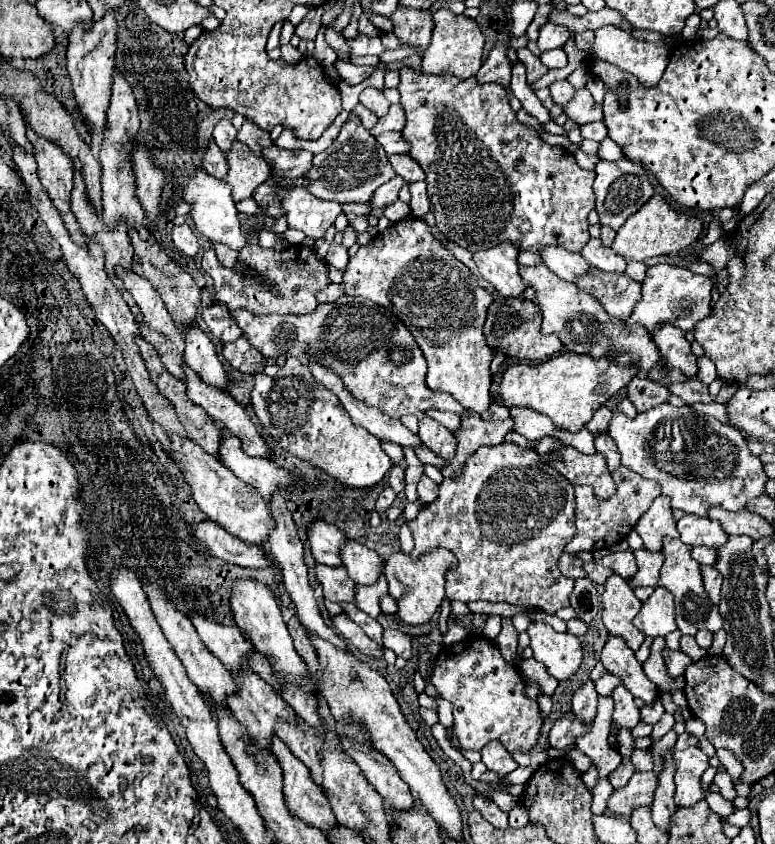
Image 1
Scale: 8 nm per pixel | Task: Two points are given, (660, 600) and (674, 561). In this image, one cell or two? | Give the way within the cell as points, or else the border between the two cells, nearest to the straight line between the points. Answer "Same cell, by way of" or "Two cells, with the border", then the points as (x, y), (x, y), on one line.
Two cells, with the border (656, 586), (664, 587), (667, 591), (670, 591), (670, 594), (673, 594), (677, 630)

